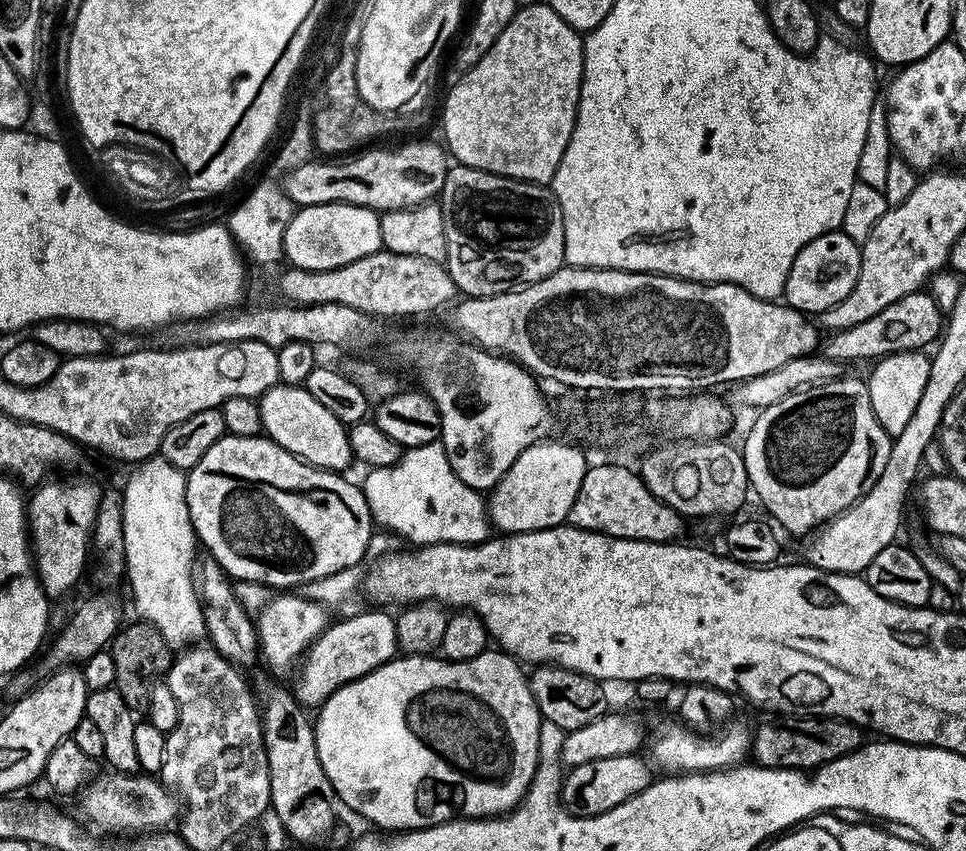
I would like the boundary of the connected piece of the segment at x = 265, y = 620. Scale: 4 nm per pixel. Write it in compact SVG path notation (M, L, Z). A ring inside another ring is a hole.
M276 594L264 606L255 617L256 634L258 637L258 652L274 671L280 672L283 668L288 668L292 663L299 661L305 655L313 643L323 634L330 625L329 609L318 601L307 601L295 594Z

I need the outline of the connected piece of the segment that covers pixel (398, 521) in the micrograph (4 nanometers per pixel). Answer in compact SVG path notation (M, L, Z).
M440 441L405 449L394 466L372 468L364 475L366 476L362 479L361 488L366 494L373 523L401 539L406 538L411 545L480 544L489 539L492 527L488 519L487 503L477 489L466 486L458 478L450 466L445 446Z

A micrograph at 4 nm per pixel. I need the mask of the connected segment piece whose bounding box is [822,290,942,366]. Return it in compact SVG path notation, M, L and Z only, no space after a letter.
M919 290L914 293L906 294L900 301L893 305L886 306L881 313L860 322L858 325L844 328L840 331L833 331L822 344L822 355L826 359L836 360L837 363L848 366L851 360L875 361L877 358L893 356L896 352L914 352L927 349L927 344L935 345L942 336L942 311L936 304L935 299L928 290Z

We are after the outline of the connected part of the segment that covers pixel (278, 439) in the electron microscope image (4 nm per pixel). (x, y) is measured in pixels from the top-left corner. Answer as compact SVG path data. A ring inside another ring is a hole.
M275 384L264 395L259 397L263 435L282 446L300 460L313 464L315 468L326 468L329 472L343 473L354 457L348 441L348 428L341 424L322 402L314 398L299 384Z

